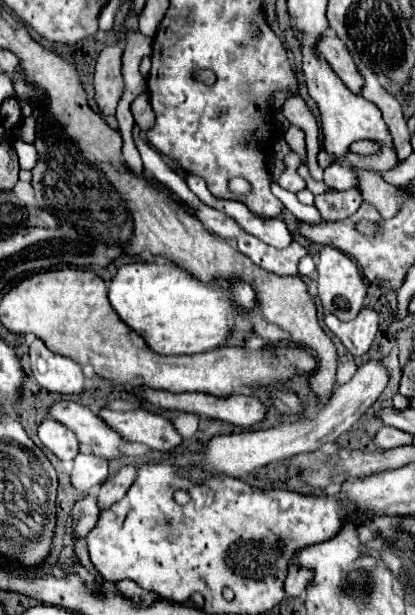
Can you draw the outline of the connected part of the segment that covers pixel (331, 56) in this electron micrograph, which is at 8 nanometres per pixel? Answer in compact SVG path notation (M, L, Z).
M322 36L318 38L314 52L320 60L328 62L328 66L334 70L334 74L352 90L358 92L364 84L362 76L356 70L356 64L352 60L352 54L344 48L344 44L336 36Z

